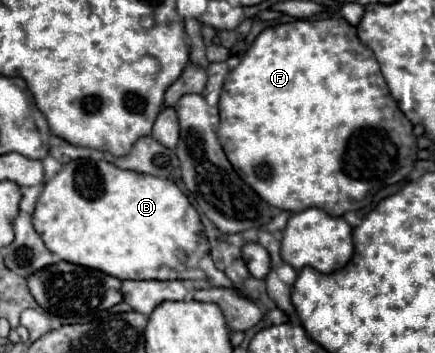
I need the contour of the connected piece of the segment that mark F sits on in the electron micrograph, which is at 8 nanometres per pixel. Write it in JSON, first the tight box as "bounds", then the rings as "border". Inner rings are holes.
{"bounds":[219,16,417,216],"border":[[[329,16],[329,18],[319,18],[319,20],[295,20],[289,24],[277,24],[265,28],[255,42],[249,46],[245,52],[241,64],[229,72],[223,92],[219,98],[219,112],[221,112],[221,124],[219,124],[219,142],[233,164],[235,172],[247,182],[267,204],[289,210],[289,212],[301,212],[311,206],[319,206],[321,210],[327,210],[331,216],[343,216],[347,210],[361,210],[363,200],[367,192],[373,188],[375,192],[381,190],[383,186],[397,184],[409,176],[417,162],[417,136],[413,134],[413,124],[403,118],[403,112],[399,110],[397,102],[391,98],[391,92],[387,88],[387,82],[379,70],[379,62],[375,60],[375,54],[359,42],[357,28],[351,26],[347,20]]]}

